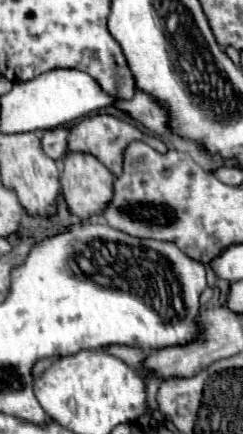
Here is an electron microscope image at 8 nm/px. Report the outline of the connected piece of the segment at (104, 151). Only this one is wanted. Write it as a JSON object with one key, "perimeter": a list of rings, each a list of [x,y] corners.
{"perimeter":[[[94,115],[94,117],[86,117],[82,119],[78,125],[74,125],[70,129],[70,135],[68,135],[68,151],[74,151],[74,153],[90,153],[94,157],[98,157],[98,161],[110,171],[114,173],[116,177],[122,173],[122,153],[126,149],[126,145],[130,141],[136,141],[136,139],[142,139],[144,143],[152,145],[158,153],[166,153],[166,145],[158,139],[158,137],[150,137],[150,135],[144,135],[140,129],[136,129],[134,125],[126,123],[126,121],[120,121],[112,115]]]}

